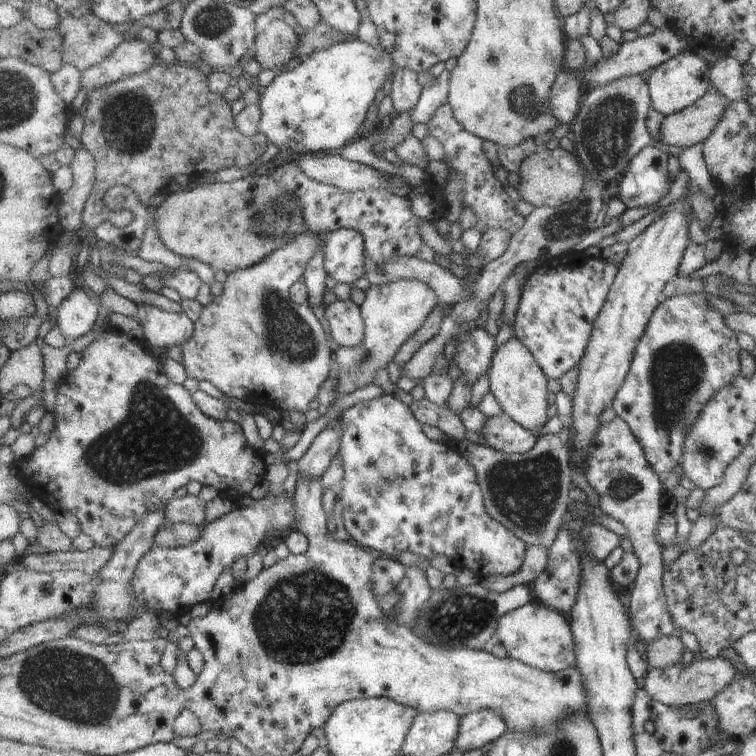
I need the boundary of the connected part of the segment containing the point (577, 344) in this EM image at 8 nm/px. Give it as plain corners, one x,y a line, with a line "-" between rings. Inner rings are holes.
571,252
562,257
548,259
537,266
523,287
522,297
515,319
514,335
531,350
537,364
549,378
560,380
567,372
580,366
591,340
595,321
599,318
601,305
611,283
614,282
617,267
602,257
592,257
584,252

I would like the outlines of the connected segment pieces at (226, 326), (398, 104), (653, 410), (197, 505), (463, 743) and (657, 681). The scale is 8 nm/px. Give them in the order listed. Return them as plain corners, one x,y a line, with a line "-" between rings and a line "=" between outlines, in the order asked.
308,231
299,234
295,240
278,248
259,264
227,274
222,294
203,308
193,338
182,346
182,363
189,378
208,381
228,397
252,403
256,411
262,406
277,406
281,411
301,410
305,413
310,409
309,404
319,398
317,394
323,382
329,378
335,362
331,358
331,340
323,324
311,306
293,302
290,288
293,282
299,282
299,278
304,277
313,256
323,250
327,233
=
397,66
390,89
390,98
395,113
403,114
403,112
413,111
419,104
422,88
414,70
=
688,293
662,298
657,310
650,316
645,334
638,340
630,372
612,400
613,412
627,424
642,445
647,464
662,477
671,469
678,469
684,447
683,438
689,426
695,422
703,404
725,384
733,382
739,371
739,345
736,332
729,330
717,310
709,308
701,293
=
187,494
185,497
173,499
165,509
167,523
183,523
203,528
207,524
205,506
207,502
203,502
197,495
=
493,710
467,714
461,720
461,728
453,749
464,753
481,748
487,742
501,738
507,731
509,731
507,722
501,716
497,716
=
693,659
690,664
673,664
661,669
648,668
643,680
643,689
661,704
670,707
682,707
710,701
717,692
721,692
733,678
736,671
727,659

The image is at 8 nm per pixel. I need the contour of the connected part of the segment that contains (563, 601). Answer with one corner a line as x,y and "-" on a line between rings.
564,524
563,528
559,530
557,540
555,540
553,546
551,546
547,570
542,572
539,578
529,585
529,588
531,588
531,593
533,592
545,606
566,615
570,613
575,604
577,604
579,588
581,588
581,578
583,578
581,556
579,556
579,552
575,550
573,536
571,536
571,532
567,530
567,525

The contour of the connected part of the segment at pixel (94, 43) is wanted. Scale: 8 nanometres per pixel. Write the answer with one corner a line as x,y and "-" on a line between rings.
57,6
56,10
61,16
61,24
59,24
59,28
55,29
59,30
59,34
62,34
65,42
62,54
63,64
70,64
77,70
85,72
87,68
105,62
123,42
123,34
115,29
114,24
107,24
93,12
89,12
83,18
75,18
75,16
71,16
71,11
65,10
65,8

